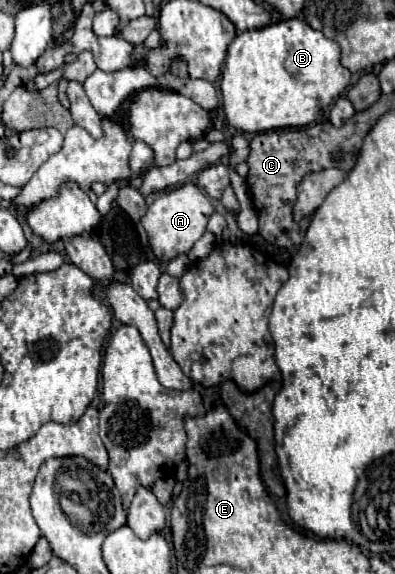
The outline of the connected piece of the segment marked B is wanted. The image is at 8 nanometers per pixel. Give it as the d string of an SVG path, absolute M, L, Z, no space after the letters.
M284 19L236 35L228 45L222 73L222 105L232 127L262 133L312 123L350 83L352 73L340 65L340 47L302 19Z

